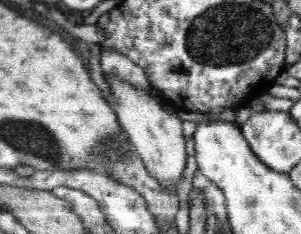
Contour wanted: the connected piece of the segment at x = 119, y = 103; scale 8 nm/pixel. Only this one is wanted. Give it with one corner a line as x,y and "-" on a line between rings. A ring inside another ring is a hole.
105,74
114,102
114,112
119,120
122,132
131,141
132,148
140,155
150,175
164,186
164,190
176,196
176,188
184,178
186,170
186,137
182,131
182,120
162,107
162,100
157,96
113,74

